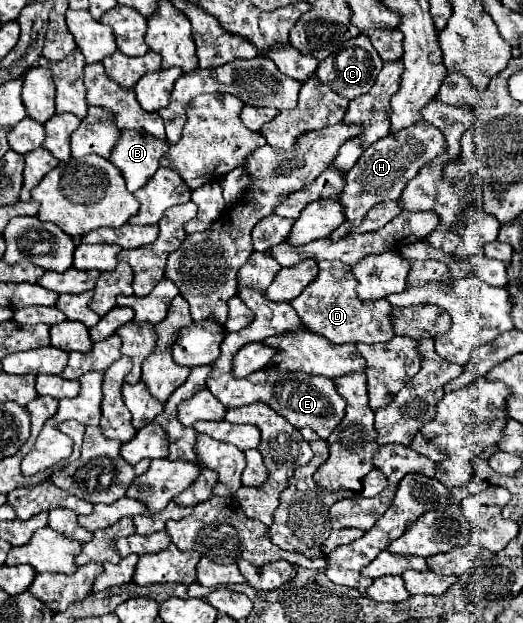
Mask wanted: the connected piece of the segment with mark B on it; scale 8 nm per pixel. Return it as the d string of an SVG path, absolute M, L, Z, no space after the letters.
M123 129L109 161L125 177L127 191L135 193L157 171L159 159L167 149L169 143L155 139L147 131Z

